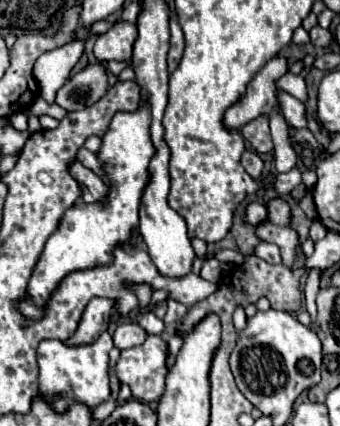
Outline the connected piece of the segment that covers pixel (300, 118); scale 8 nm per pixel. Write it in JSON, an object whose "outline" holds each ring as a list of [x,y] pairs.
{"outline":[[[278,91],[276,93],[276,107],[290,127],[296,127],[296,129],[306,127],[306,115],[304,115],[304,103],[302,101],[288,95],[286,91]]]}

